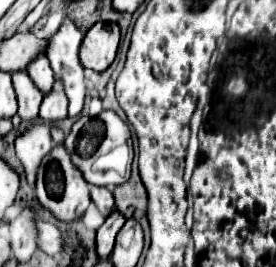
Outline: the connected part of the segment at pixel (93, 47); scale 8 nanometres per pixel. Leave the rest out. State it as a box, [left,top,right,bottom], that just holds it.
[80,22,120,72]

